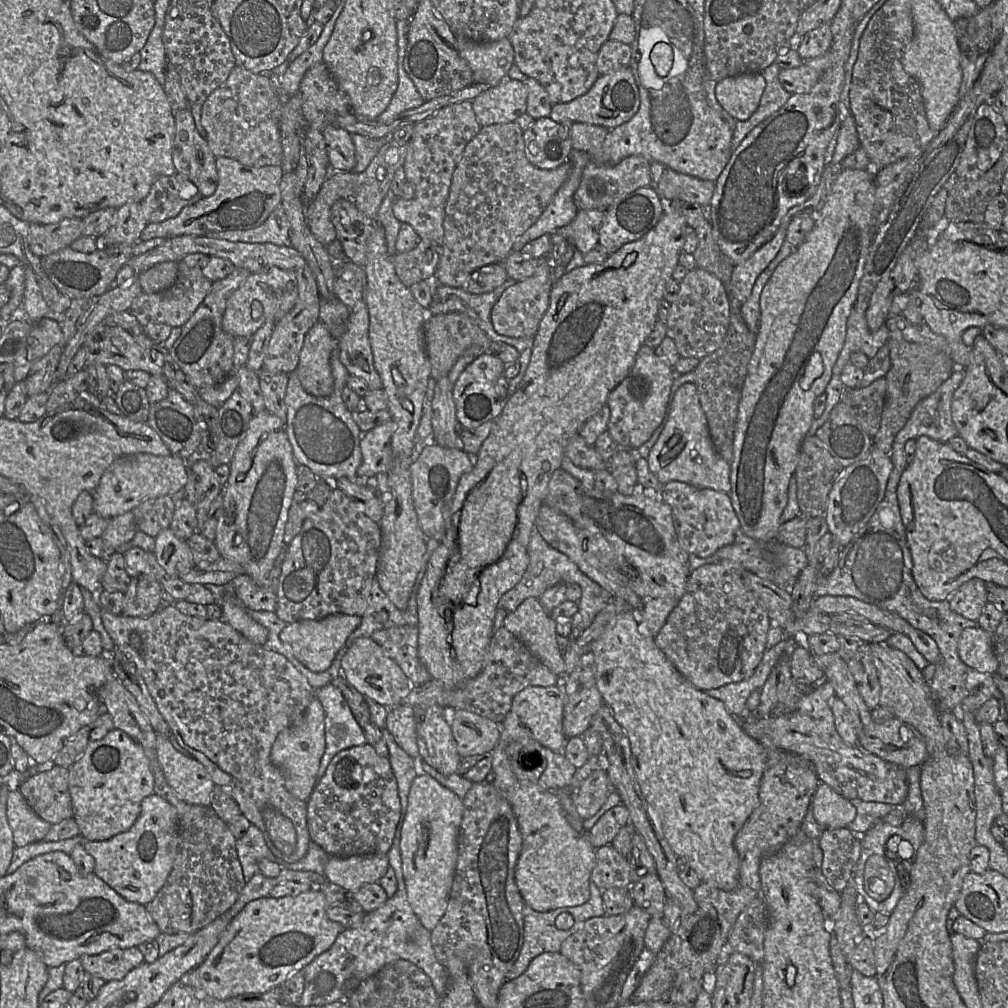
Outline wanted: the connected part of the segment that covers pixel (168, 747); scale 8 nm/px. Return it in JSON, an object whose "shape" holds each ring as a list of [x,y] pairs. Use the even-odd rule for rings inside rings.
{"shape":[[[157,734],[156,751],[165,779],[181,800],[196,805],[210,806],[215,786],[205,767],[195,758],[174,749],[169,737]]]}

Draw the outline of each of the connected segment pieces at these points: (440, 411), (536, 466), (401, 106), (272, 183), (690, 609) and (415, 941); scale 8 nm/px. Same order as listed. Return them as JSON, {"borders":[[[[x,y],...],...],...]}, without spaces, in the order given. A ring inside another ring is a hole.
{"borders":[[[[448,376],[436,381],[431,403],[435,443],[445,448],[463,449],[460,434],[464,428],[456,416],[456,406]]],[[[671,201],[666,203],[665,210],[658,223],[643,237],[636,241],[624,244],[616,252],[598,264],[584,264],[569,272],[565,272],[552,284],[549,305],[539,322],[538,329],[532,338],[531,357],[521,383],[515,392],[504,401],[500,415],[493,420],[489,436],[484,440],[479,452],[474,456],[473,468],[461,476],[452,501],[444,508],[445,534],[433,551],[427,564],[425,574],[420,582],[417,593],[418,612],[418,656],[430,673],[432,679],[441,681],[445,687],[457,687],[460,684],[475,678],[483,668],[485,656],[494,633],[497,605],[500,598],[513,588],[524,574],[528,563],[528,544],[535,520],[544,502],[548,489],[548,482],[555,470],[561,467],[565,447],[572,436],[579,434],[579,430],[586,420],[592,417],[602,406],[607,405],[610,392],[620,384],[630,373],[636,355],[651,333],[658,320],[658,308],[663,300],[667,284],[672,279],[672,273],[679,264],[678,258],[683,251],[687,222],[679,210],[679,203],[685,201]]],[[[396,19],[398,86],[389,105],[377,118],[379,122],[386,125],[392,123],[402,112],[417,108],[425,102],[403,65],[404,52],[407,47],[405,36],[405,25],[407,22],[409,20]]],[[[216,157],[218,183],[215,192],[185,206],[173,218],[158,223],[148,223],[140,240],[156,237],[172,238],[182,235],[207,236],[211,232],[249,230],[260,226],[281,205],[280,181],[284,175],[281,166],[252,167],[235,159]]],[[[731,560],[693,570],[684,595],[654,638],[667,659],[699,690],[717,689],[750,678],[766,651],[767,634],[774,624],[746,585],[745,571],[748,570]]],[[[382,729],[382,734],[389,751],[389,761],[396,778],[401,805],[400,819],[391,848],[387,853],[389,865],[396,874],[397,891],[392,898],[388,898],[382,907],[367,913],[361,924],[356,927],[346,928],[340,932],[328,950],[318,955],[302,969],[305,985],[297,1004],[300,1006],[325,1005],[335,1001],[347,1001],[350,992],[355,990],[361,981],[375,976],[386,964],[398,959],[410,961],[420,968],[431,979],[440,997],[445,995],[448,987],[450,976],[435,956],[431,942],[431,931],[423,926],[408,902],[402,868],[400,840],[407,812],[408,795],[413,779],[421,772],[418,769],[417,761],[397,745],[387,729]]]]}

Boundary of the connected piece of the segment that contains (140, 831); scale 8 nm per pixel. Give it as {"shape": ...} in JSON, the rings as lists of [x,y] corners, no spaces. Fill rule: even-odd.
{"shape":[[[151,794],[141,802],[141,811],[131,828],[108,840],[83,843],[95,860],[94,873],[128,902],[146,905],[165,884],[178,853],[179,824],[176,808]]]}

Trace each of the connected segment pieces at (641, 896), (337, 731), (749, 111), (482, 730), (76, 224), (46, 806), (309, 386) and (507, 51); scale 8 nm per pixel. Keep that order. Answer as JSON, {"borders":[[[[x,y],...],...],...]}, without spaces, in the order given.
{"borders":[[[[657,872],[648,873],[632,883],[631,891],[635,905],[650,916],[663,916],[667,896]]],[[[332,684],[314,690],[325,712],[325,751],[317,782],[324,776],[333,757],[342,750],[366,743],[363,729],[354,718],[341,691]]],[[[761,73],[728,77],[716,83],[716,99],[732,118],[745,121],[757,110],[765,86]]],[[[451,710],[449,721],[461,758],[491,753],[500,739],[500,724],[475,713]]],[[[66,218],[58,223],[29,223],[28,245],[30,251],[44,257],[63,248],[82,236],[82,219]]],[[[53,765],[20,783],[18,790],[30,808],[51,825],[73,818],[73,806],[68,787],[69,768]]],[[[322,321],[306,334],[296,374],[307,393],[318,397],[332,394],[334,377],[330,357],[334,347],[335,339]]],[[[458,38],[457,50],[473,71],[473,83],[483,83],[490,87],[496,86],[507,79],[507,73],[514,64],[514,49],[508,38],[483,43]]]]}

